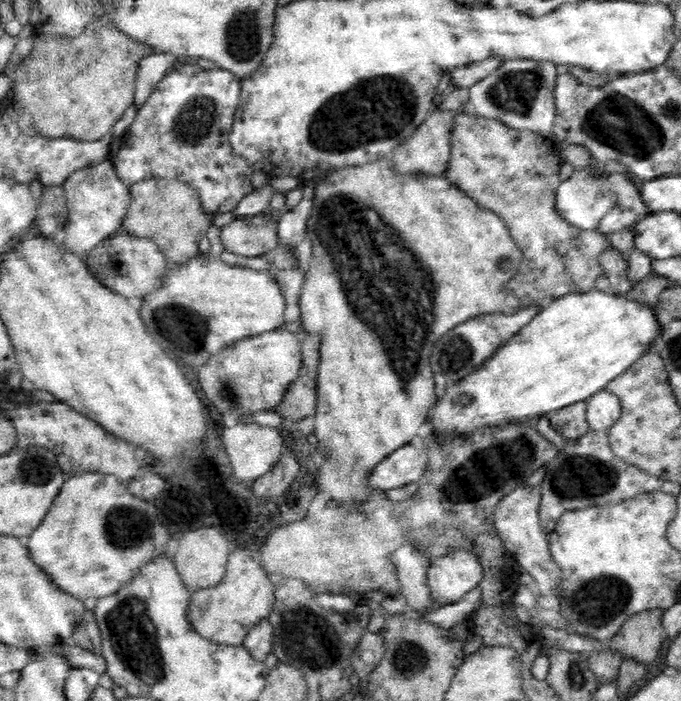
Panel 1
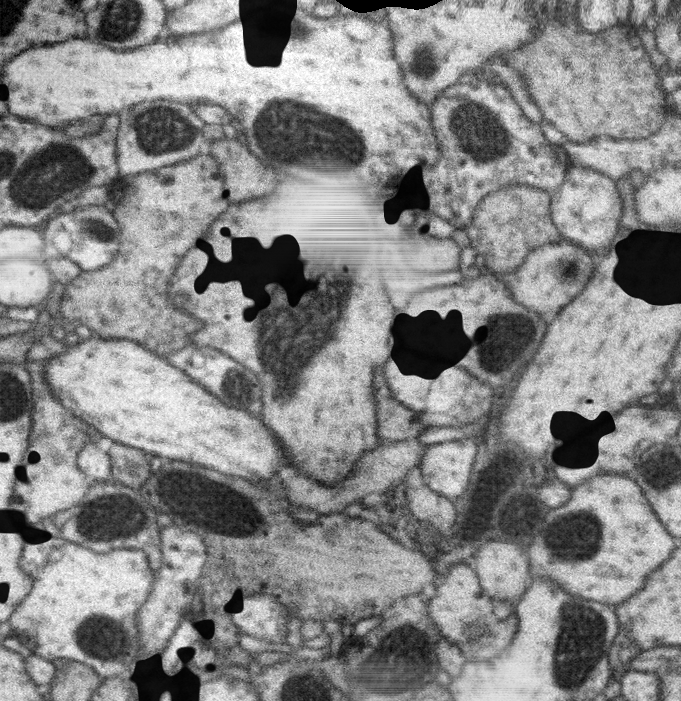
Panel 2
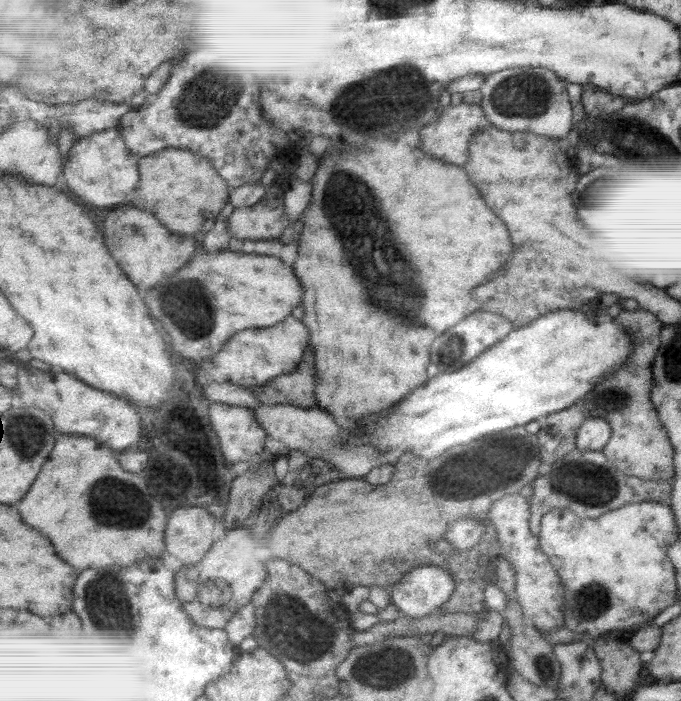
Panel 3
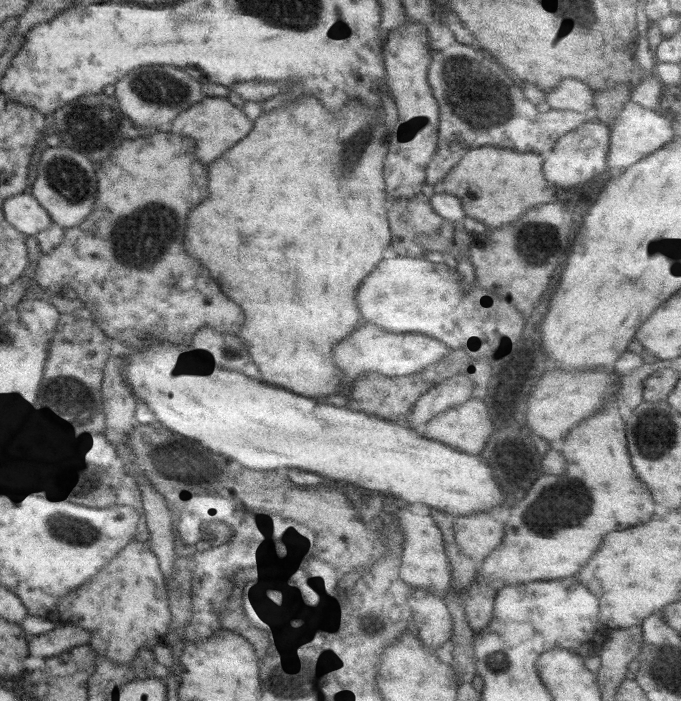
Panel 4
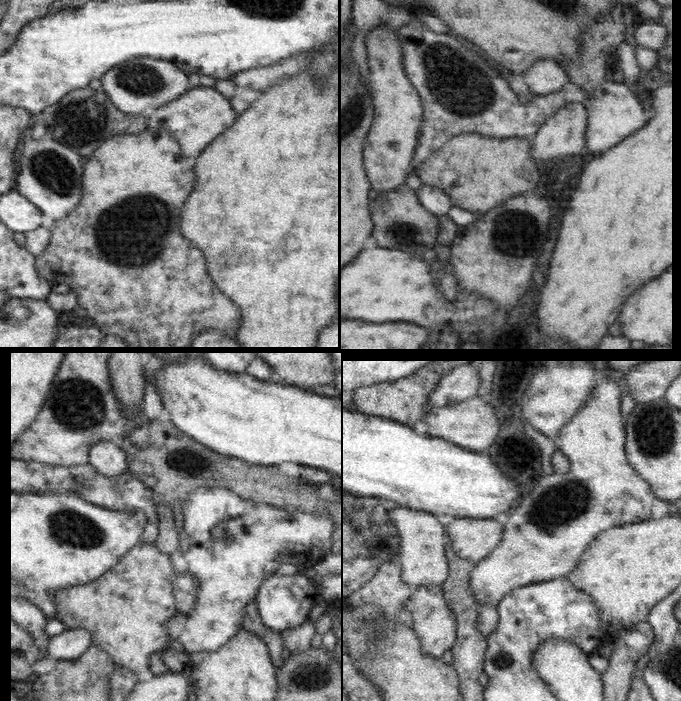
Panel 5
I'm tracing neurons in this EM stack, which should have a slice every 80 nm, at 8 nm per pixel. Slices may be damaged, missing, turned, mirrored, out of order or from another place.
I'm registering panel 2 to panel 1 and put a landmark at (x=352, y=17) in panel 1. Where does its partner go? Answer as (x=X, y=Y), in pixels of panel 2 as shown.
(x=314, y=43)

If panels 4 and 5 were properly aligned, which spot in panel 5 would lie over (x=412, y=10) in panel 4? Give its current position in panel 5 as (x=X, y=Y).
(x=390, y=0)

